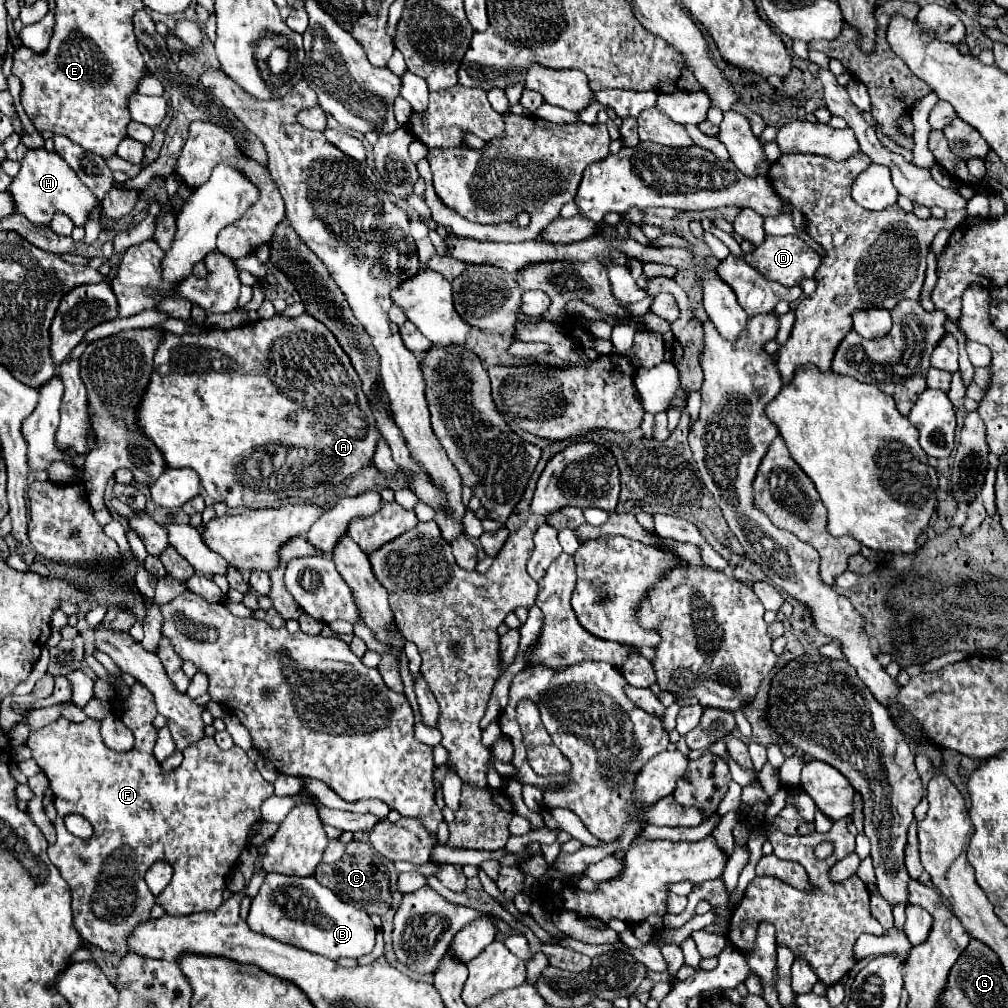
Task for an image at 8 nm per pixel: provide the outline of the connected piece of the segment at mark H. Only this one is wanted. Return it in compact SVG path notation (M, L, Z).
M29 149L21 161L19 175L7 187L13 199L13 207L17 213L25 215L33 225L49 225L55 213L67 215L77 227L85 227L89 213L99 205L95 195L87 185L79 181L79 177L71 171L61 155L47 149Z

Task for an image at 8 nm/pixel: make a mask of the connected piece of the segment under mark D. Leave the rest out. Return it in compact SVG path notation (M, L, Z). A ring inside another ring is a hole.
M767 235L747 263L781 285L799 285L803 279L815 275L821 265L821 255L795 235Z

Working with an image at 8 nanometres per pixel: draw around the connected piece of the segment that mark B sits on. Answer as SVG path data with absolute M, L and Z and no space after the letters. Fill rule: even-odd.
M267 873L259 893L251 901L247 925L263 935L269 935L281 943L317 953L329 959L361 957L369 955L375 947L377 929L371 917L357 907L343 903L333 891L317 883L315 877L289 877L279 873ZM291 917L305 917L291 919Z

